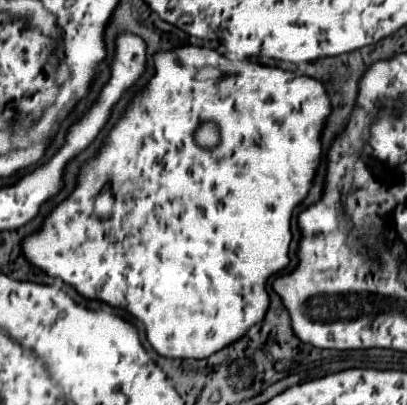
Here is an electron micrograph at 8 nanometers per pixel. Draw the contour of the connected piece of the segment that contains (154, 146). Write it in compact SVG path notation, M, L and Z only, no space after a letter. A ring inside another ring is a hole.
M186 44L174 51L164 51L154 55L154 65L156 65L156 75L150 79L148 87L130 103L126 115L118 121L118 125L108 133L108 139L100 157L87 162L82 167L77 177L74 195L64 203L60 203L48 215L48 219L44 221L44 227L38 233L30 235L22 243L22 247L24 247L26 259L32 265L44 269L52 277L60 277L68 285L74 285L80 295L88 299L104 301L112 307L122 307L130 315L140 319L146 327L146 337L158 355L174 357L174 359L204 359L214 351L220 351L222 347L240 339L254 323L262 321L268 309L266 281L268 277L272 277L274 273L278 273L288 265L288 249L292 241L290 217L296 205L308 195L310 181L320 163L320 153L322 153L320 131L330 113L330 101L324 91L324 85L316 79L296 77L292 71L264 67L250 61L229 61L226 55L209 47ZM208 69L214 69L214 77L208 77ZM200 121L218 123L220 135L222 135L222 143L218 149L204 151L194 143L192 133ZM120 147L122 147L122 157L116 157ZM100 161L106 161L106 167L100 167Z

